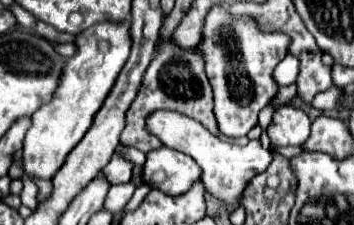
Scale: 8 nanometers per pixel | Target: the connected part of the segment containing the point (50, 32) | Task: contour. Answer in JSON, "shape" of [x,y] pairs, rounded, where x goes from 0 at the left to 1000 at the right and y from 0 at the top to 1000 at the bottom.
{"shape":[[[105,93],[99,142],[147,191],[209,187],[209,156],[161,138],[150,116],[116,93]]]}

